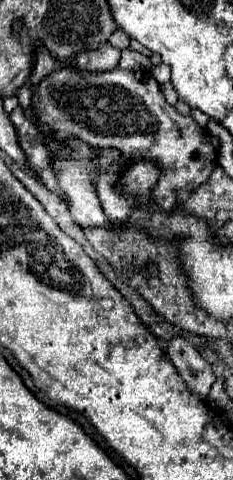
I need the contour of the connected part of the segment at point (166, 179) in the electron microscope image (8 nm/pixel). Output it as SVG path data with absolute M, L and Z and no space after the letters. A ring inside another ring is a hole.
M63 69L47 77L35 93L31 93L29 85L23 85L17 91L17 97L23 109L31 107L33 103L43 125L53 129L57 137L77 137L93 147L115 147L123 155L127 155L127 159L155 159L163 173L153 193L155 203L151 211L171 211L177 205L177 191L195 191L217 167L217 149L211 143L209 131L203 129L191 115L181 115L173 105L169 105L165 101L161 85L145 71L115 69L107 73L79 73L73 69Z

